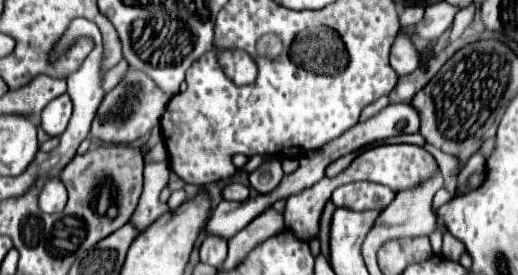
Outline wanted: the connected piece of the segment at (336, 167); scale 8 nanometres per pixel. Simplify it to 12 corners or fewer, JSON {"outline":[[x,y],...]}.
{"outline":[[354,154],[340,156],[326,168],[326,176],[340,174],[354,158]]}

